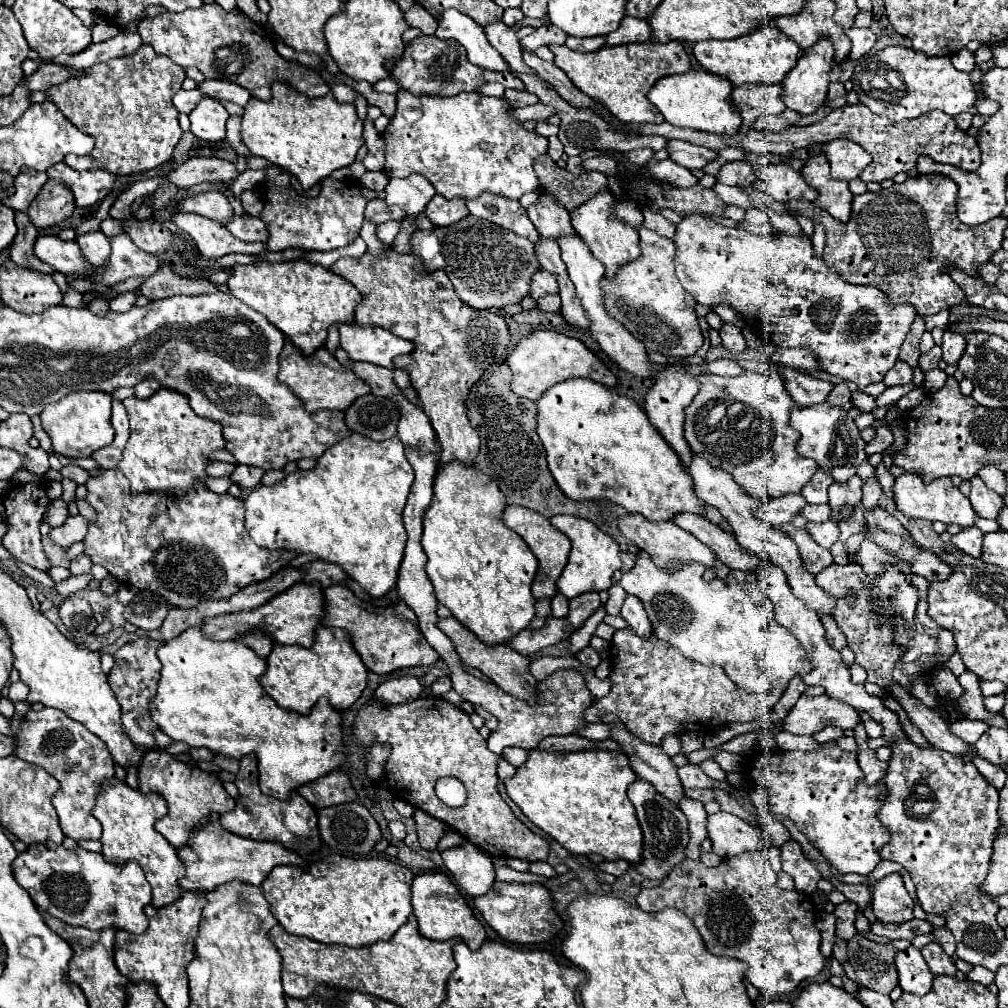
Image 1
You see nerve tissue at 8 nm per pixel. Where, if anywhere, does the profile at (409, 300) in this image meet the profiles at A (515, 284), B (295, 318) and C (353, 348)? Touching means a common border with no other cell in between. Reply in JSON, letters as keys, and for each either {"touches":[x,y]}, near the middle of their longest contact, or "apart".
{"A":{"touches":[450,282]},"B":{"touches":[353,285]},"C":{"touches":[394,334]}}

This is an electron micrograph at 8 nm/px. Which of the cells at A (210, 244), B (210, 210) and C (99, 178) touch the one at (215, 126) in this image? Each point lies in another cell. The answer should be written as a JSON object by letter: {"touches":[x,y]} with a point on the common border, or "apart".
{"A":"apart","B":"apart","C":"apart"}

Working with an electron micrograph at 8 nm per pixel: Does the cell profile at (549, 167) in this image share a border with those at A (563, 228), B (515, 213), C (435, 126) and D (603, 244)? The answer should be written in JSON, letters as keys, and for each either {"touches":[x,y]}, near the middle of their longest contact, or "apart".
{"A":{"touches":[555,199]},"B":"apart","C":{"touches":[534,169]},"D":{"touches":[588,199]}}

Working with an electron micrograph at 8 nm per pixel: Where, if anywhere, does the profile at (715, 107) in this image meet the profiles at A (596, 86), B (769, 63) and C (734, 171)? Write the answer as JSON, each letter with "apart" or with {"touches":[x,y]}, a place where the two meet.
{"A":{"touches":[654,83]},"B":{"touches":[719,74]},"C":"apart"}

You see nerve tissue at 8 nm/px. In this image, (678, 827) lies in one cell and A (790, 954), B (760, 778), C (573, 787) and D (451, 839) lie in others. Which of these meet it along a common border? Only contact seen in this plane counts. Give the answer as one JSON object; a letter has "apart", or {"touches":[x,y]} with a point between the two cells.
{"A":{"touches":[672,868]},"B":"apart","C":{"touches":[636,818]},"D":"apart"}

